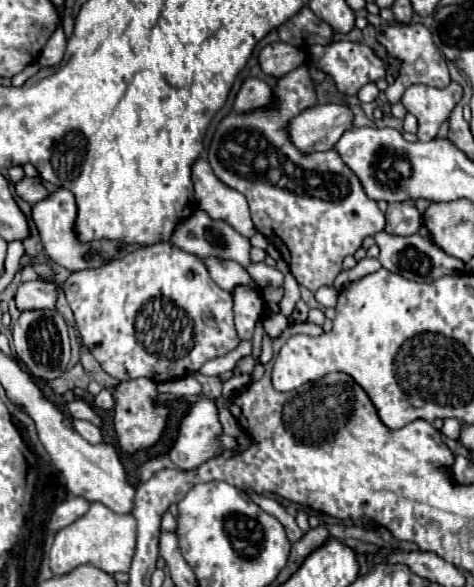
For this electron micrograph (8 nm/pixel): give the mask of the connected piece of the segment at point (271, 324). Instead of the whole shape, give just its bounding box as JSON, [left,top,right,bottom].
[263,314,288,341]

